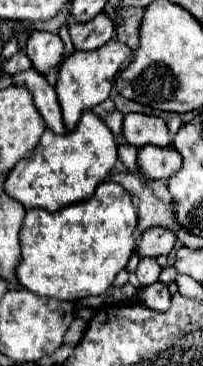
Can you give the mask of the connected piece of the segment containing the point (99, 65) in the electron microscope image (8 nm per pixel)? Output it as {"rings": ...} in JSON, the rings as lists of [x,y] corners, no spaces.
{"rings":[[[111,40],[97,50],[87,50],[87,52],[75,50],[61,64],[59,74],[57,74],[57,82],[55,82],[55,92],[57,92],[57,98],[59,98],[61,110],[63,110],[63,124],[65,124],[67,132],[75,130],[75,126],[79,122],[79,116],[85,110],[91,110],[97,104],[101,104],[103,100],[107,100],[107,96],[113,88],[113,82],[115,82],[117,74],[121,72],[123,64],[129,56],[131,56],[131,50],[125,44],[121,44],[117,40]]]}

